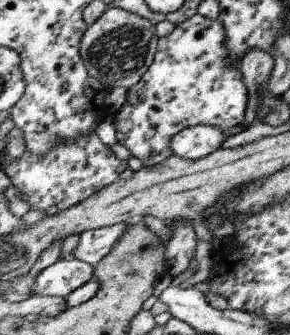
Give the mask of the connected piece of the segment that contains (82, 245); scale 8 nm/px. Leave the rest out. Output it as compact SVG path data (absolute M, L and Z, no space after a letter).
M126 223L115 224L97 228L96 230L85 230L78 235L75 250L71 252L71 259L78 259L91 267L111 250L115 240L123 234Z

